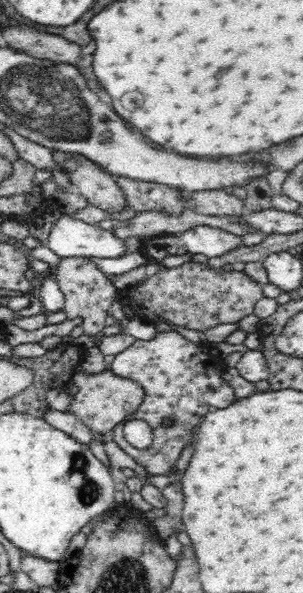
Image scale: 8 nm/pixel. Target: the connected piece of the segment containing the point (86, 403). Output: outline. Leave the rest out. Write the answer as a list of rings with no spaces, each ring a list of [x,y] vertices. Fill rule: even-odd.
[[[108,368],[105,372],[88,374],[86,370],[76,371],[69,385],[71,390],[70,412],[75,414],[90,429],[102,435],[110,433],[118,424],[138,411],[146,391],[138,382],[120,377]]]

